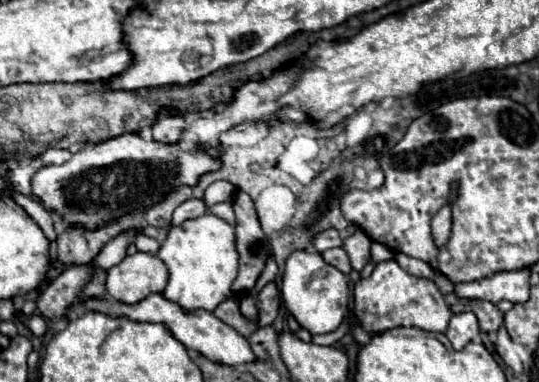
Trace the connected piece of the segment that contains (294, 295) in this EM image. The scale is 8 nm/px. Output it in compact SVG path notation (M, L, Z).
M302 249L294 251L286 261L280 296L287 312L294 315L300 327L308 329L312 335L324 335L336 331L344 321L350 291L348 291L348 279L342 271L328 265L320 253Z

